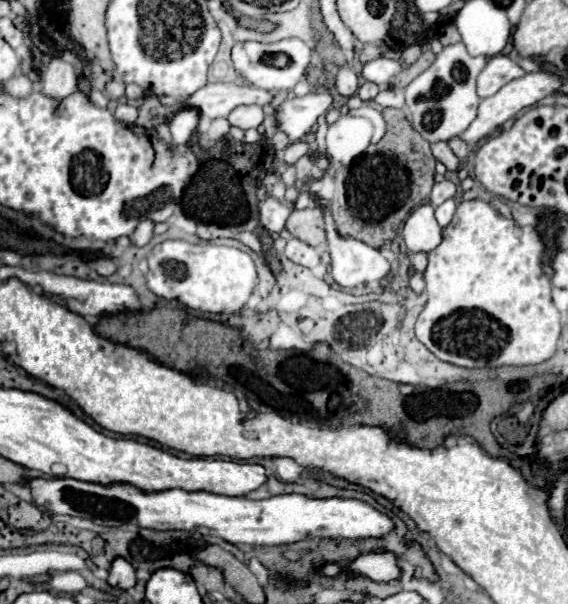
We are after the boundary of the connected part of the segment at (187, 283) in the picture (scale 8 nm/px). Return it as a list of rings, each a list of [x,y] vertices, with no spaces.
[[[162,241],[148,255],[148,287],[152,293],[164,299],[176,299],[182,305],[214,313],[214,315],[234,315],[238,313],[254,285],[256,285],[256,265],[246,251],[226,245],[208,245],[208,243],[188,243],[188,241]]]

